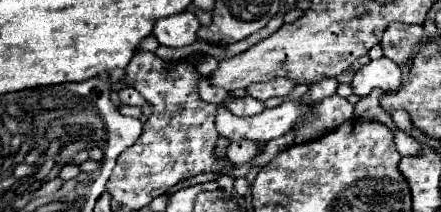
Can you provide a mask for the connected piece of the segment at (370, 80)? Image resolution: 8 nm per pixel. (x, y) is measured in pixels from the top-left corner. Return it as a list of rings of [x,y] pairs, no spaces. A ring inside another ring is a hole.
[[[389,58],[371,60],[369,64],[361,66],[351,80],[353,94],[357,94],[359,98],[369,96],[373,88],[397,90],[401,84],[403,84],[403,72]]]

